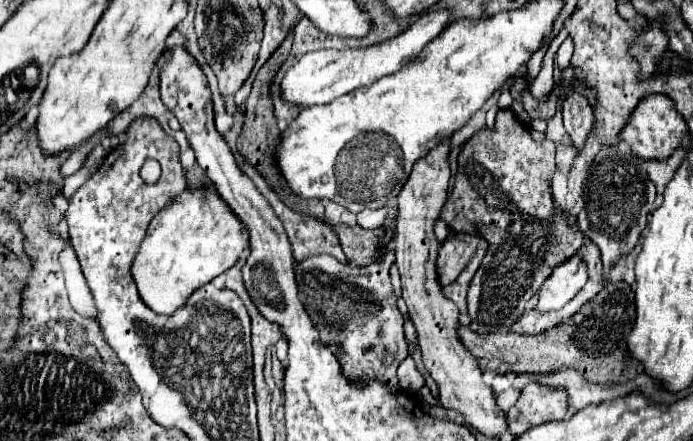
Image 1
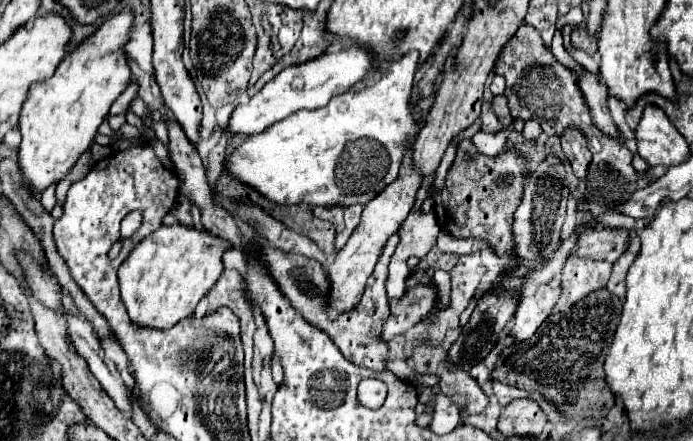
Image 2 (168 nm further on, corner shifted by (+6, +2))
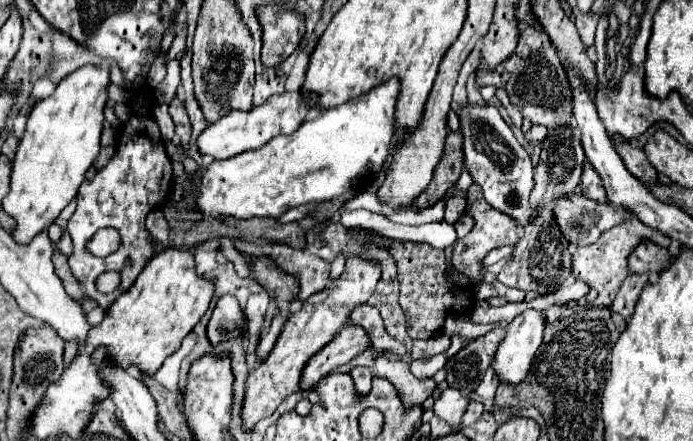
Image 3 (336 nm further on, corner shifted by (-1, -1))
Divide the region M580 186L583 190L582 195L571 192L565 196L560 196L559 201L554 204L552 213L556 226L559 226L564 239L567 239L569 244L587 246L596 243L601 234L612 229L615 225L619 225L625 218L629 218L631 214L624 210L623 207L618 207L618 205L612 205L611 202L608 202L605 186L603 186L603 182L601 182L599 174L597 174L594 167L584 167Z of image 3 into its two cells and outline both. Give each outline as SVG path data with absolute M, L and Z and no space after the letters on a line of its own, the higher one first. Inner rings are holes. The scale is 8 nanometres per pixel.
M584 167L582 177L580 179L580 186L583 190L583 196L587 199L592 199L592 202L606 203L608 202L605 186L595 171L594 167Z
M575 192L560 196L553 207L553 217L564 239L574 245L596 243L605 231L619 225L631 216L623 207L611 202L596 203Z

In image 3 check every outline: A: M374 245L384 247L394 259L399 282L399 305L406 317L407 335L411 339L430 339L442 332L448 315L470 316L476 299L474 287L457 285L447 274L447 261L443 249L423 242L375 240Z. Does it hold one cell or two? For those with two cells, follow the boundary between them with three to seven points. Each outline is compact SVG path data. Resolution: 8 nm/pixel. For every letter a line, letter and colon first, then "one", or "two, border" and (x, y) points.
A: one

